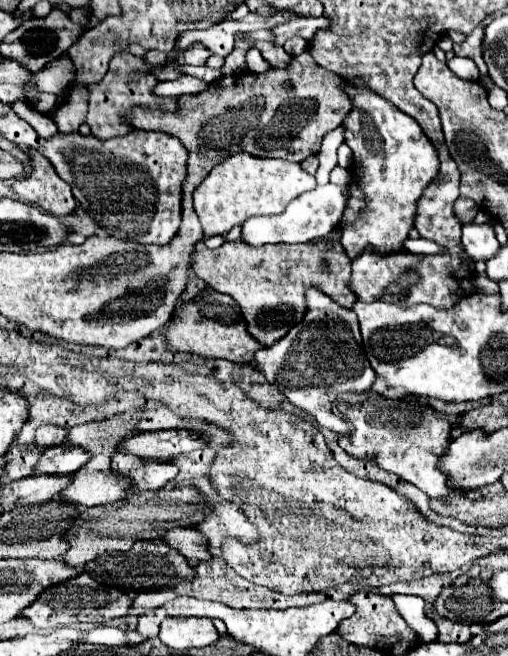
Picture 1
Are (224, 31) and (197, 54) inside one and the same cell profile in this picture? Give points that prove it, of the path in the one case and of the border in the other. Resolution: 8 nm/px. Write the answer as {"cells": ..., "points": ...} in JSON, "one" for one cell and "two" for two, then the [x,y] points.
{"cells":"two","points":[[176,57],[180,55],[182,51],[187,51],[188,47],[192,46],[192,43],[203,43],[208,48],[208,51],[210,51],[210,55]]}

